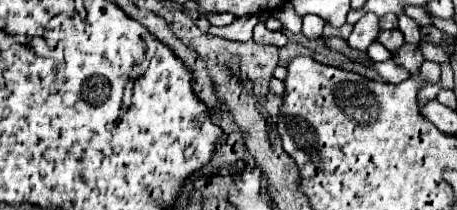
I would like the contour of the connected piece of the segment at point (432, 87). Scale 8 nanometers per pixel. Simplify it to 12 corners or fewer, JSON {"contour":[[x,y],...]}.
{"contour":[[440,82],[424,84],[418,90],[418,108],[428,104],[440,92]]}

